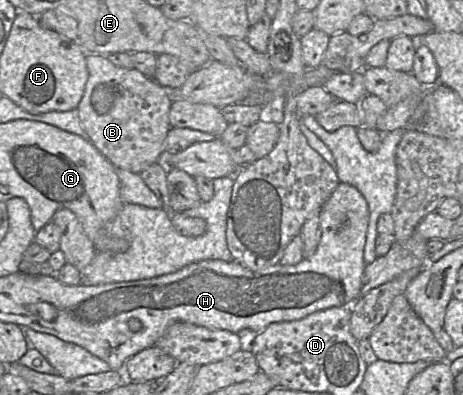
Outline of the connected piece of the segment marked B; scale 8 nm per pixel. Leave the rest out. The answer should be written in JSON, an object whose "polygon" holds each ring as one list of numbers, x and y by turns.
{"polygon":[[87,54,86,65,88,80,77,110,80,123,91,143,112,163,121,168,139,174,150,165,164,159,164,141,171,128,169,110,173,97,167,89,153,79,146,77,135,68,119,68,107,56]]}

